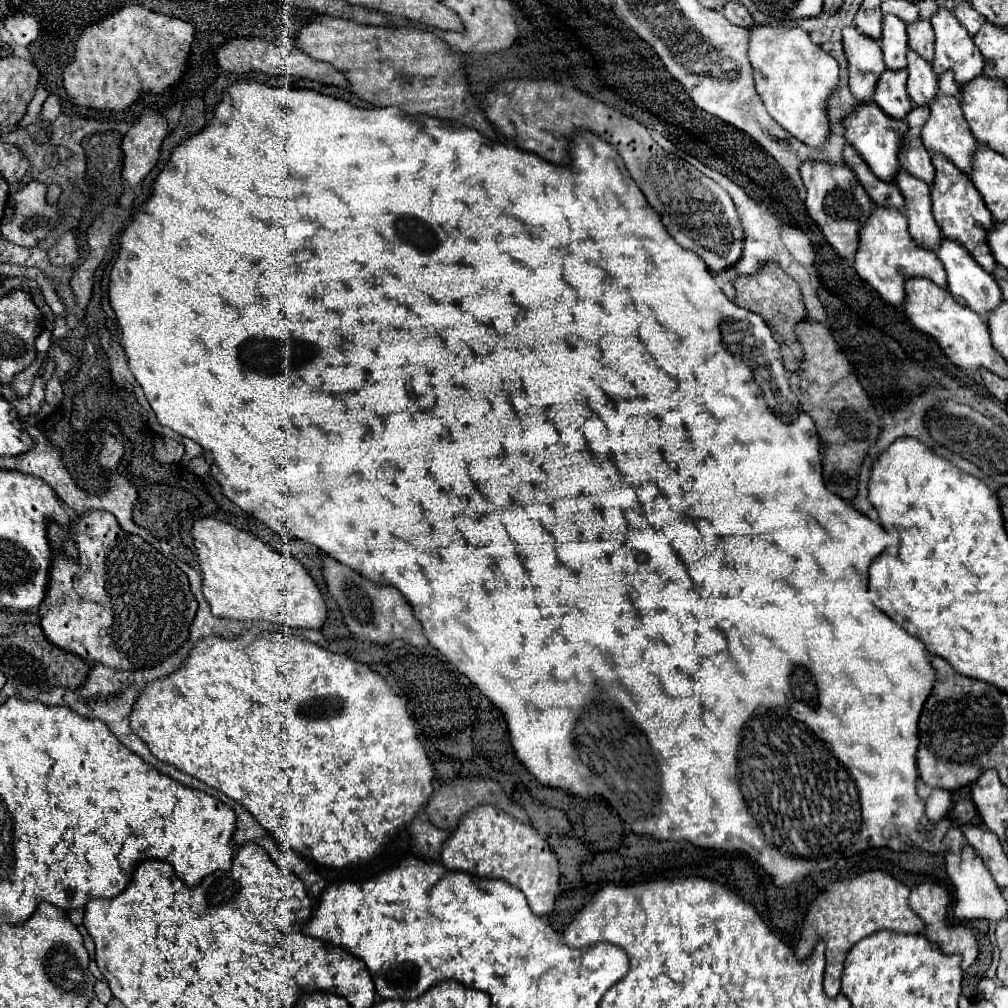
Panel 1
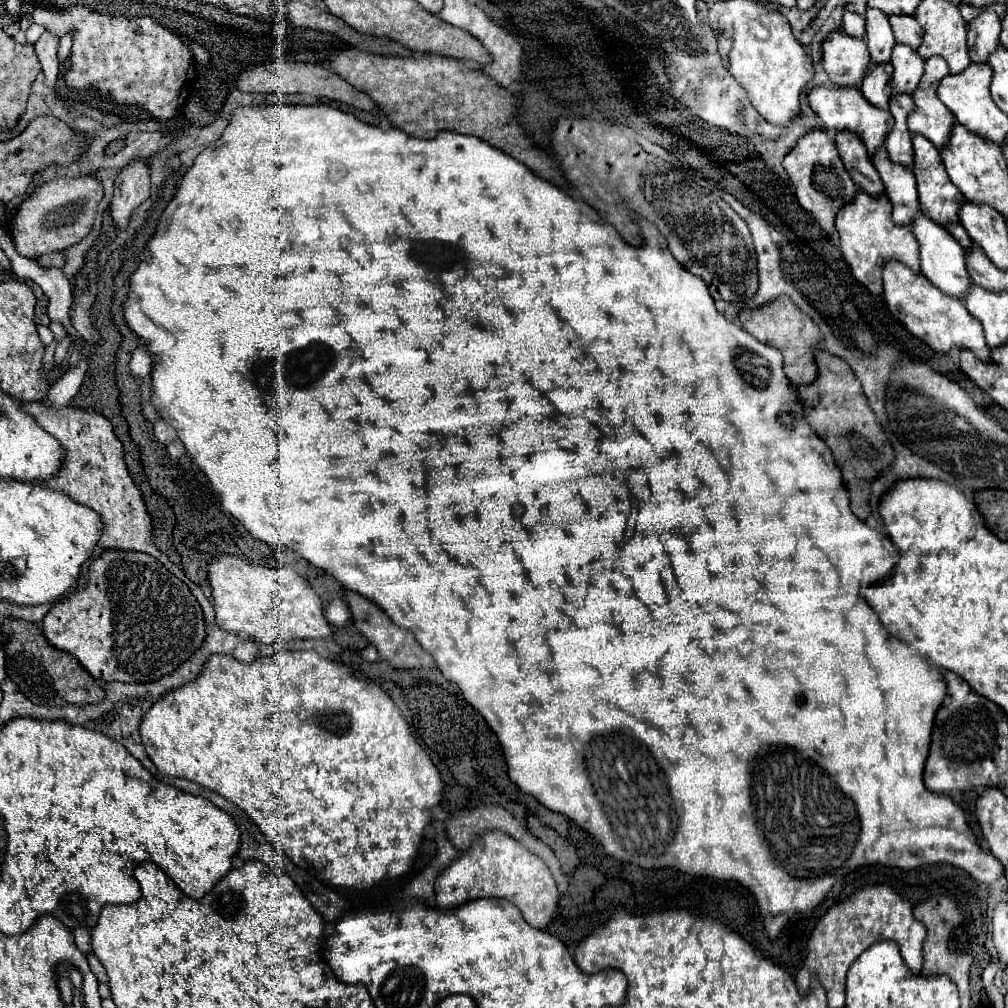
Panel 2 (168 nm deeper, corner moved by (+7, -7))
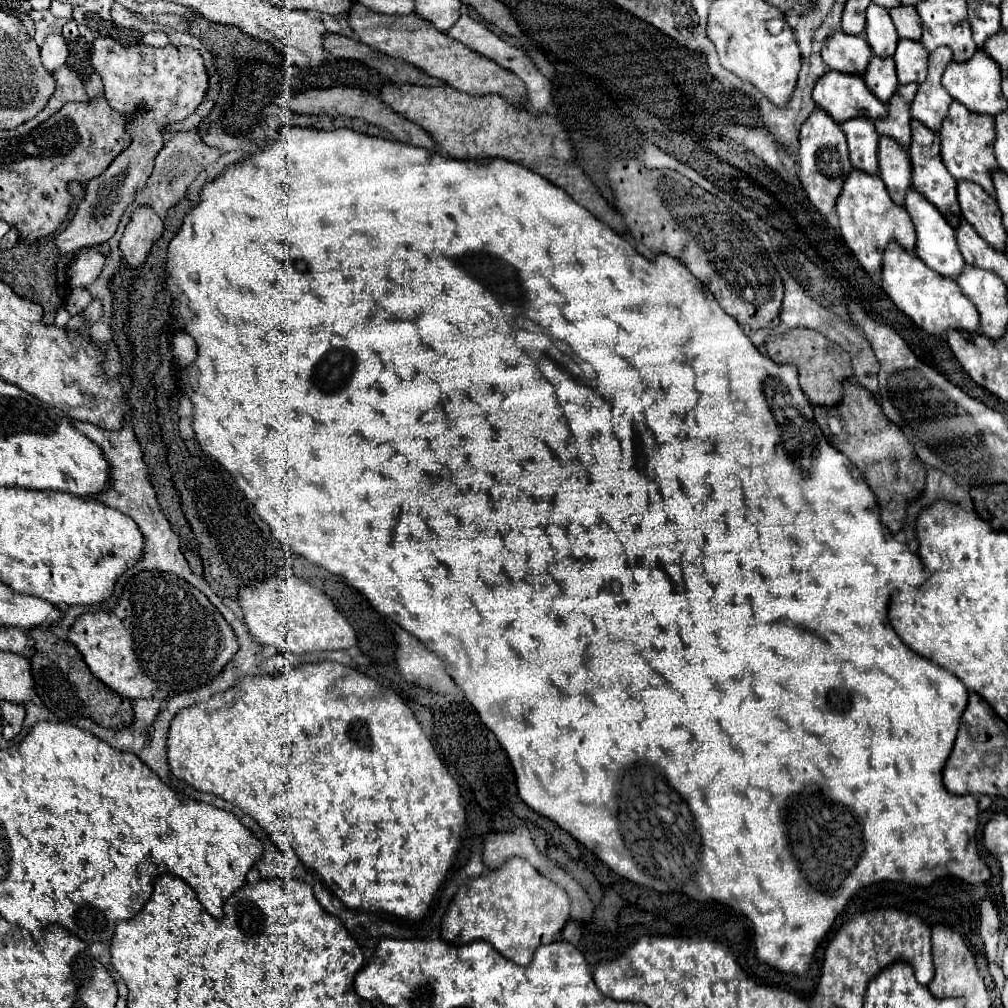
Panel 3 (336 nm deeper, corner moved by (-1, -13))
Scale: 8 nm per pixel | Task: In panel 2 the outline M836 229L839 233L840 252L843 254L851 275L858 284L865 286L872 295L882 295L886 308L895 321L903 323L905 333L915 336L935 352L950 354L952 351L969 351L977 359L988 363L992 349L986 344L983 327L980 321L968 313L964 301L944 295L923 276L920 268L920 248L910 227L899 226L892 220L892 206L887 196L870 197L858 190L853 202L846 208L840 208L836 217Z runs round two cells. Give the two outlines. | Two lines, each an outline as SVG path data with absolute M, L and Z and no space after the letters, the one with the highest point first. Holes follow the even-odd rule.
M858 190L853 202L846 208L840 208L836 229L841 243L840 252L851 269L852 277L872 295L883 294L883 268L889 261L902 263L913 272L921 272L918 241L910 227L899 226L892 220L892 206L887 196L870 197Z
M889 261L883 268L883 294L886 308L895 321L903 323L905 333L915 336L935 352L950 354L952 351L969 351L977 359L988 363L992 349L986 344L980 321L968 313L964 301L944 295L927 277L913 272L902 263Z

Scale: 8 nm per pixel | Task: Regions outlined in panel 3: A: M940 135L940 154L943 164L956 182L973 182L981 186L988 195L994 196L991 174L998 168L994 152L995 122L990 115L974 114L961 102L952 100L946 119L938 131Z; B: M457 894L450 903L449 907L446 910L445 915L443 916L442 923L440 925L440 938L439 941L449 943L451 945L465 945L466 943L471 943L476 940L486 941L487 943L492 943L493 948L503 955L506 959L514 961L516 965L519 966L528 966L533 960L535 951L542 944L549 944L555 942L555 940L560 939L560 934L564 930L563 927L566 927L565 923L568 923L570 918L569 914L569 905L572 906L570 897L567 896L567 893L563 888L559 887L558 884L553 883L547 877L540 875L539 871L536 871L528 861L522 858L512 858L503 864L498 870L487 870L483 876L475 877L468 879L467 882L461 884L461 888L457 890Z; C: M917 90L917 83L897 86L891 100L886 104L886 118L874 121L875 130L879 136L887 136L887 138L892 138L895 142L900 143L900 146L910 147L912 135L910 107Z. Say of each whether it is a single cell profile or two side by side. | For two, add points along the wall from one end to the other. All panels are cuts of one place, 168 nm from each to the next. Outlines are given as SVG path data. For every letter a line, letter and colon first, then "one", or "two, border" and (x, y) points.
A: one
B: one
C: one

